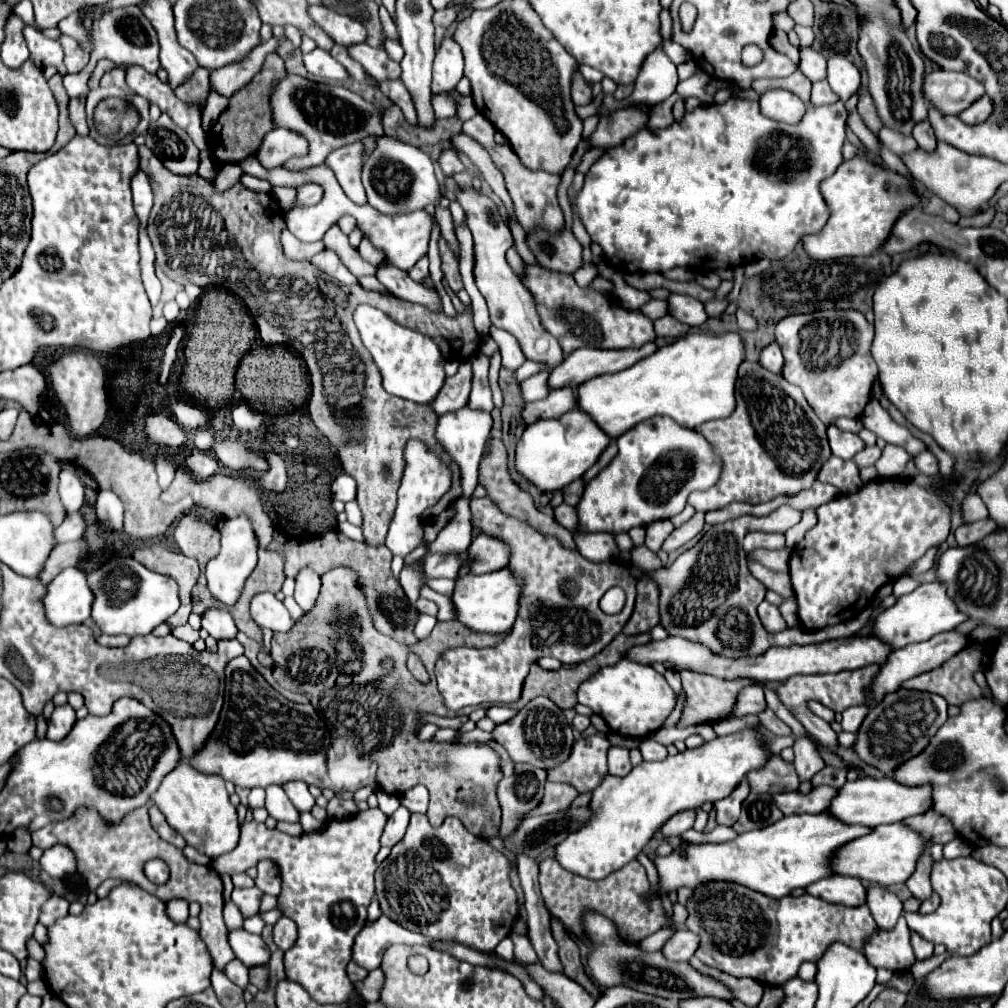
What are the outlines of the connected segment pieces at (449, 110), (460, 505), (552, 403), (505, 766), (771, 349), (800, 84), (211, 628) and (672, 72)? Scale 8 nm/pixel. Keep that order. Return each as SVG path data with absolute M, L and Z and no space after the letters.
M446 94L432 96L432 106L438 118L450 118L450 116L456 116L458 112L456 100L452 100L452 96L446 96Z
M472 496L468 498L460 498L454 502L454 508L456 508L456 516L454 520L438 534L436 542L430 544L428 552L458 552L458 554L464 554L472 542L470 538L470 532L472 532L472 522L470 522L470 500Z
M558 388L550 390L548 398L526 404L522 416L526 424L534 424L540 418L558 418L564 412L570 412L578 406L578 396L572 388Z
M495 740L487 742L486 744L488 744L488 746L490 746L500 756L502 774L504 776L512 776L514 774L514 763L504 747L498 744Z
M772 342L768 348L762 350L762 356L760 356L760 364L764 368L768 368L770 372L776 372L780 374L782 372L782 366L784 366L784 358L782 358L782 352L778 348L776 342Z
M796 72L788 78L782 78L782 80L754 80L752 90L756 90L758 94L764 92L764 88L786 88L790 92L794 92L796 96L800 96L804 102L810 100L810 90L812 90L812 82L802 74L802 72Z
M210 608L202 614L202 628L216 640L220 638L236 638L238 630L228 610L224 608Z
M660 46L644 60L630 100L646 104L664 102L668 96L674 94L676 84L678 84L676 64L666 56L664 48Z

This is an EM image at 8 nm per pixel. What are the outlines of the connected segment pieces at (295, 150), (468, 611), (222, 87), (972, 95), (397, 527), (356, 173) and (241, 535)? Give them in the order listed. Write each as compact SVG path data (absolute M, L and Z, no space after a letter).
M276 128L264 138L256 158L262 166L272 168L282 166L290 158L300 158L306 154L308 154L308 140L300 136L300 132L292 132L288 128Z
M502 568L488 574L466 574L456 580L456 588L452 594L458 622L464 626L478 630L478 632L506 632L512 628L518 616L518 602L520 602L520 588L524 588L524 580L512 572L512 568Z
M270 38L268 42L254 48L250 56L246 56L246 60L214 70L210 74L210 92L218 92L220 96L226 96L226 98L234 96L244 84L248 84L248 80L252 80L256 72L260 72L266 56L272 54L276 46L278 46L278 40Z
M936 70L924 78L924 94L942 114L960 114L984 96L984 86L966 72Z
M406 466L402 476L402 486L398 490L398 508L390 522L386 546L392 550L392 554L408 556L420 542L422 542L422 530L424 530L424 510L434 506L452 486L452 470L448 466Z
M354 142L334 150L326 158L326 164L334 170L346 196L359 205L367 203L366 192L361 181L362 164L364 164L362 154L364 154L364 144Z
M238 514L236 518L220 520L218 522L218 530L222 534L222 548L208 562L208 566L206 566L206 580L208 580L210 592L218 600L222 600L226 606L232 606L232 604L236 604L236 598L240 598L240 592L244 588L244 580L250 576L250 572L254 570L254 566L258 562L258 556L256 556L258 544L256 544L256 534L254 534L252 522L244 514Z

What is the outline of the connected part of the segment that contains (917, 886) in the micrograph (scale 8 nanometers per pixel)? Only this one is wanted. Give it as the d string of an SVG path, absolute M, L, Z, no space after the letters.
M926 852L922 854L922 858L918 860L918 866L914 870L914 876L908 878L906 886L910 888L912 896L920 898L920 900L926 900L930 894L932 894L932 886L930 886L930 870L932 870L932 856Z

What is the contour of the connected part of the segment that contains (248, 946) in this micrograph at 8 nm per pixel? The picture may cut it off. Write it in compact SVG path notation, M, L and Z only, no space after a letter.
M244 928L230 930L228 942L230 942L236 958L242 960L248 968L262 966L270 960L270 952L268 952L268 948L264 946L264 940L258 934L250 934Z

